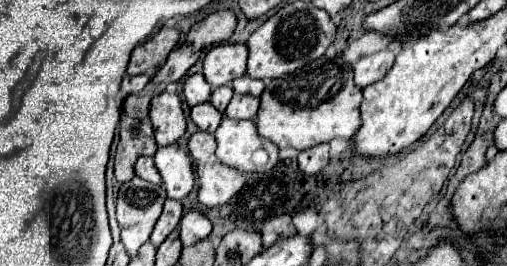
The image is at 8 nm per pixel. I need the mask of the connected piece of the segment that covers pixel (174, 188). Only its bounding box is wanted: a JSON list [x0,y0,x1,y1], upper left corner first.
[153,145,195,199]

